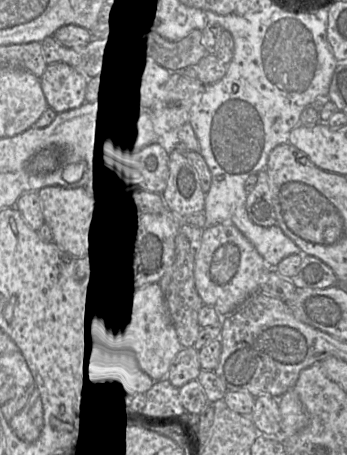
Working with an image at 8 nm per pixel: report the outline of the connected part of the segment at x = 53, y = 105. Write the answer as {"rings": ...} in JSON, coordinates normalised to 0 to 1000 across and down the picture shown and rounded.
{"rings":[[[190,138],[135,143],[115,185],[138,235],[164,251],[242,229],[251,174]]]}

